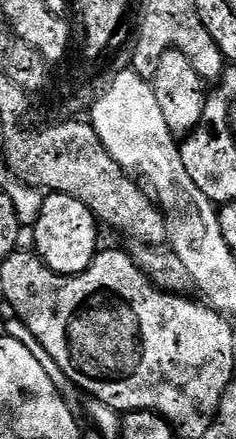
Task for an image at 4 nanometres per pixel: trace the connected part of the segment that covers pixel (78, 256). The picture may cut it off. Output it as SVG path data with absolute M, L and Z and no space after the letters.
M62 192L49 194L42 204L42 210L32 225L33 240L37 243L36 255L40 256L52 272L63 276L75 276L85 271L98 251L98 221L93 212L83 202L71 198Z

